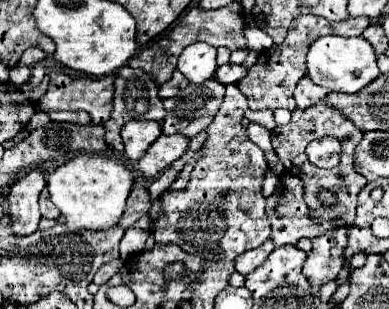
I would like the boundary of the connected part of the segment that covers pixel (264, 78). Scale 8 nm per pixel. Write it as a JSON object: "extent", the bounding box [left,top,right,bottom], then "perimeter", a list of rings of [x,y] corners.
{"extent":[236,16,372,110],"perimeter":[[[298,16],[294,18],[292,22],[294,26],[290,28],[290,32],[286,34],[284,38],[284,44],[276,44],[272,46],[270,50],[264,50],[260,56],[258,56],[258,62],[250,68],[248,76],[244,80],[240,80],[236,86],[240,88],[240,92],[248,98],[248,106],[250,110],[276,110],[276,108],[286,108],[286,110],[294,110],[296,108],[296,102],[294,102],[294,88],[298,84],[298,80],[304,76],[304,74],[298,74],[298,66],[306,66],[306,62],[302,62],[302,34],[310,34],[310,42],[318,36],[324,36],[324,34],[340,34],[340,36],[360,36],[362,30],[366,26],[372,24],[370,18],[366,16],[360,16],[360,18],[348,18],[344,22],[330,22],[326,18],[320,18],[320,16]]]}

